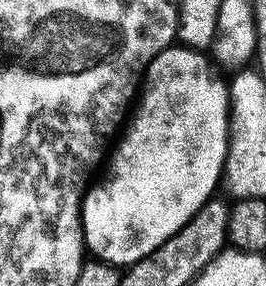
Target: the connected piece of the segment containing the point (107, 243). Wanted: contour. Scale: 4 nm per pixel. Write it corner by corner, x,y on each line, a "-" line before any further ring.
181,44
169,46
164,52
160,52
151,60
150,66
144,75
144,85
140,90
140,101
137,103
137,106
139,105
138,111
136,111
136,106
124,133
117,139
117,142
119,141
118,147
115,148
114,155
110,158
110,171
107,172
106,179
103,182
96,183
97,181
95,181
87,189
82,200
82,240
85,249
89,253
91,250
95,254
92,254
93,257
99,263
109,264
114,268
119,268
118,266
129,268
142,258
149,257
153,250
158,250
160,244
164,244
164,240
168,240
177,230
184,228
184,224
188,224
191,216
217,191
214,189
220,186
220,179
223,177
226,169
226,147
230,140
230,96
227,83
224,81
224,78
222,82
221,76
223,77
215,69
211,59
205,53
189,49

